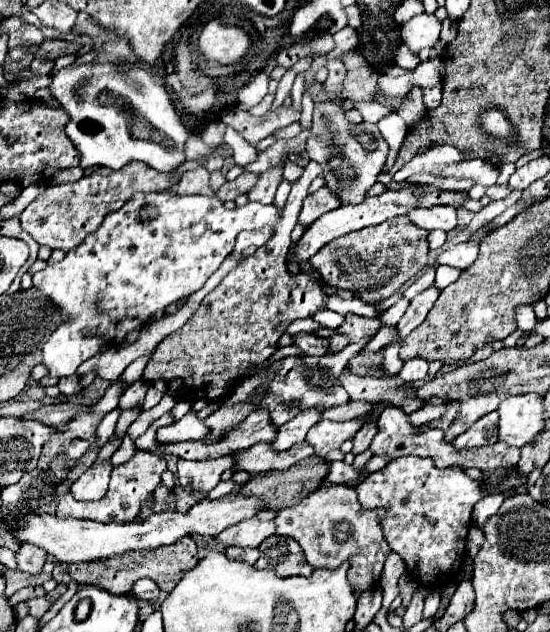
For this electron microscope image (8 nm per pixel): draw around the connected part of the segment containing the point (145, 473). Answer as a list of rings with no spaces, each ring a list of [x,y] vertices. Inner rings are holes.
[[[139,450],[129,462],[113,468],[107,494],[101,500],[79,502],[79,500],[75,500],[71,496],[71,492],[67,492],[67,494],[63,494],[63,498],[61,498],[59,506],[57,506],[57,514],[59,516],[87,518],[87,520],[95,520],[95,522],[115,522],[115,520],[133,522],[133,520],[137,520],[141,506],[151,502],[151,494],[157,488],[157,484],[161,482],[161,474],[165,470],[167,470],[167,462],[159,454]]]

